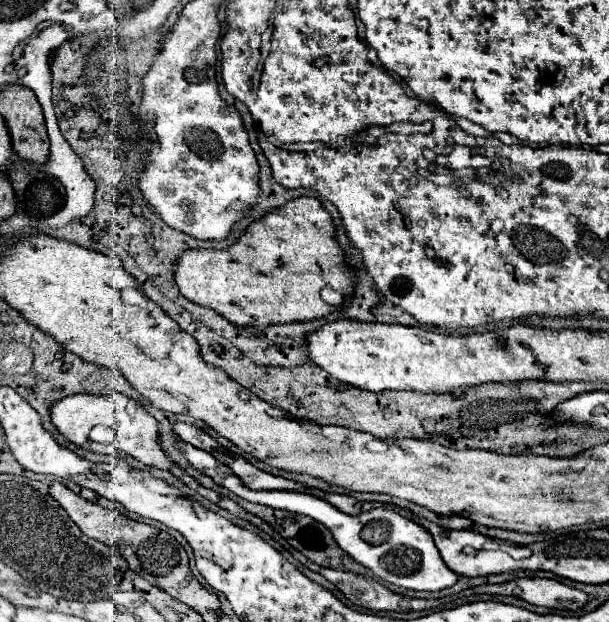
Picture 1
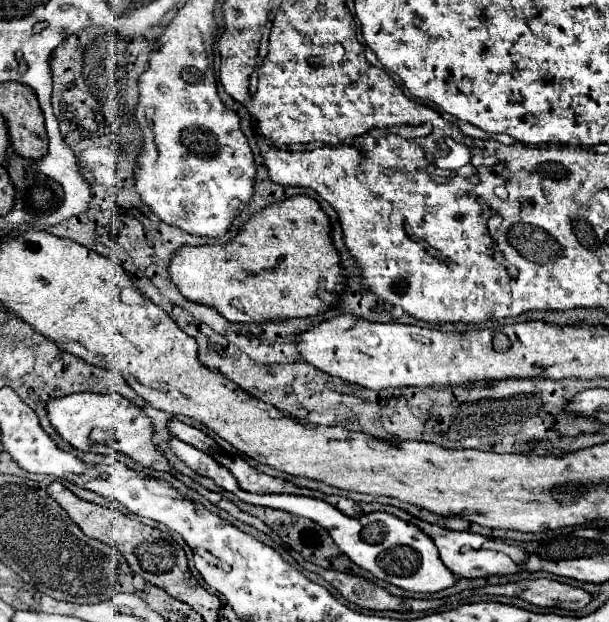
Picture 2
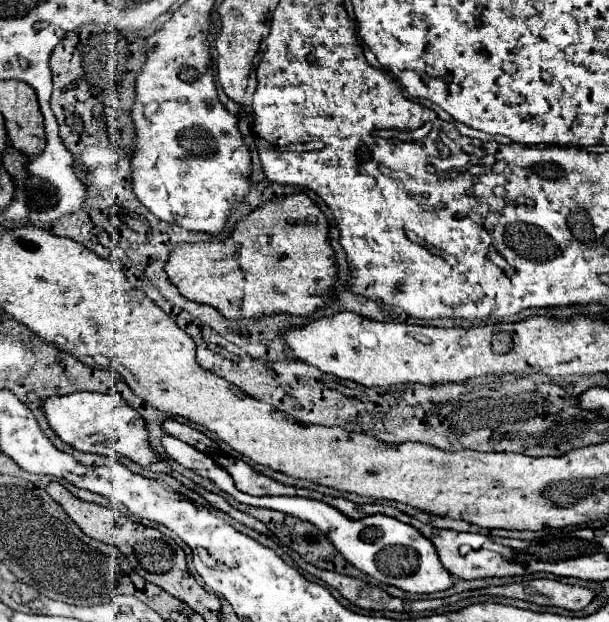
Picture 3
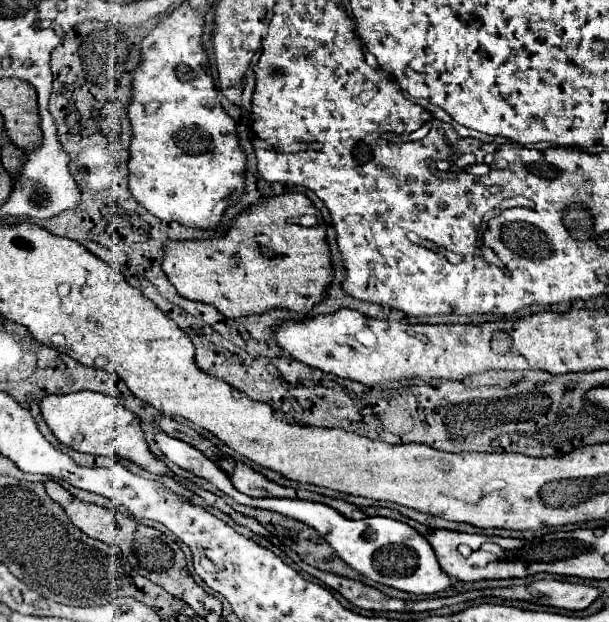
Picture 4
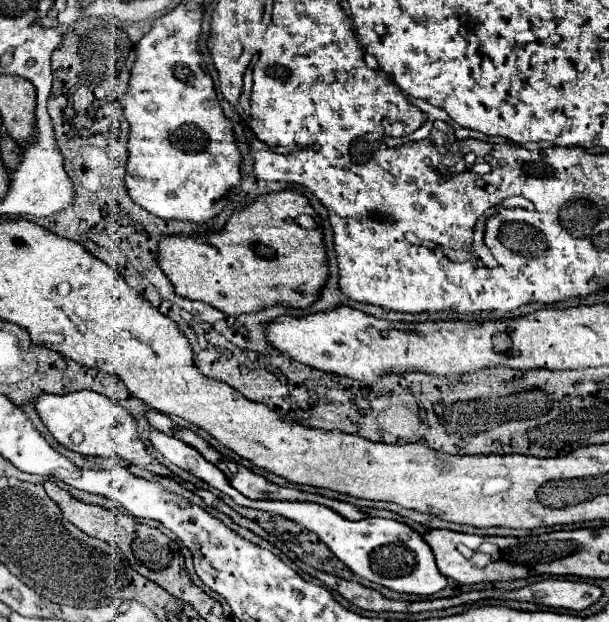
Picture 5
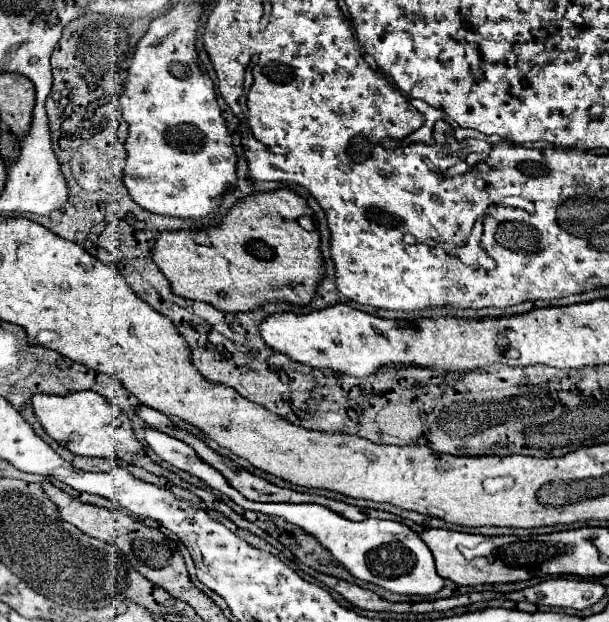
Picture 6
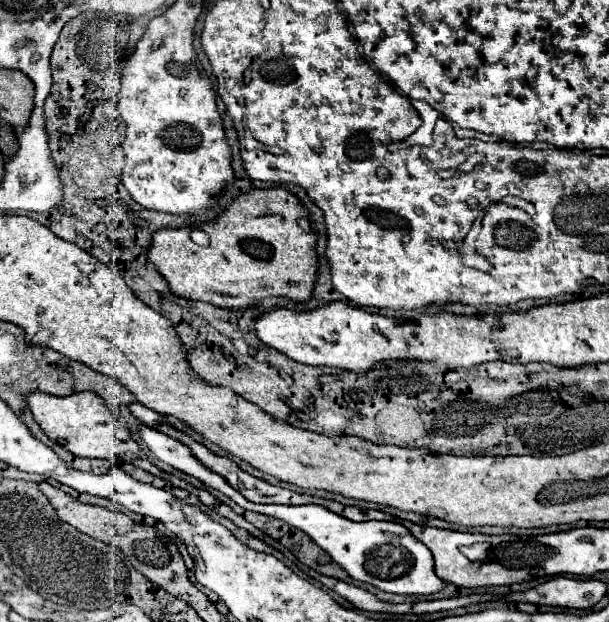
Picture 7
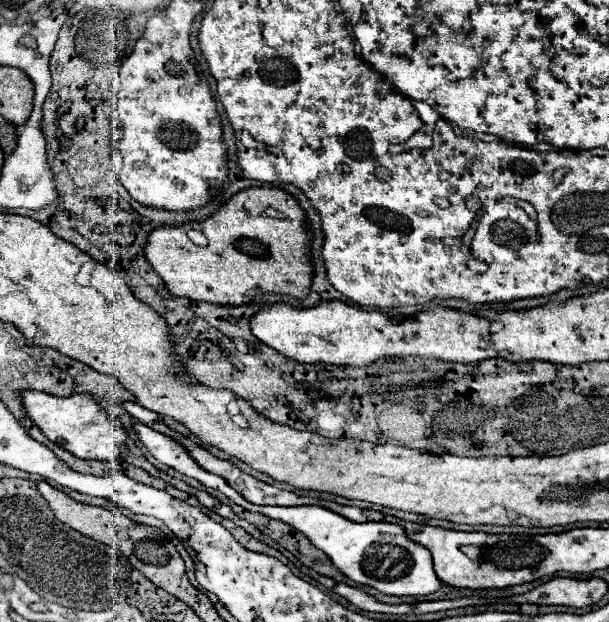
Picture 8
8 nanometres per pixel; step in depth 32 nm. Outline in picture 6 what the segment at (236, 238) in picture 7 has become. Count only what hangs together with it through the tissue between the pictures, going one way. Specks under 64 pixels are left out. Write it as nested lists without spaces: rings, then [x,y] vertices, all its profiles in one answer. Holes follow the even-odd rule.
[[[280,188],[276,192],[254,194],[240,200],[228,216],[222,220],[218,228],[208,228],[210,244],[194,244],[192,232],[164,232],[156,240],[154,262],[170,280],[174,294],[188,298],[188,300],[202,300],[220,308],[222,312],[250,312],[266,304],[268,300],[282,300],[294,306],[306,306],[316,296],[316,288],[320,286],[326,268],[324,256],[320,250],[320,232],[306,232],[300,228],[298,218],[314,214],[300,194]]]

